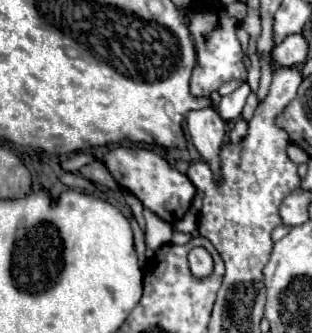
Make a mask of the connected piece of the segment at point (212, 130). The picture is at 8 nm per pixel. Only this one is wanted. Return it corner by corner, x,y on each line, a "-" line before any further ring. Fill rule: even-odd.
213,108
191,110
187,114
187,130
193,140
193,146
209,164
213,176
221,180
221,144
225,138
225,122

